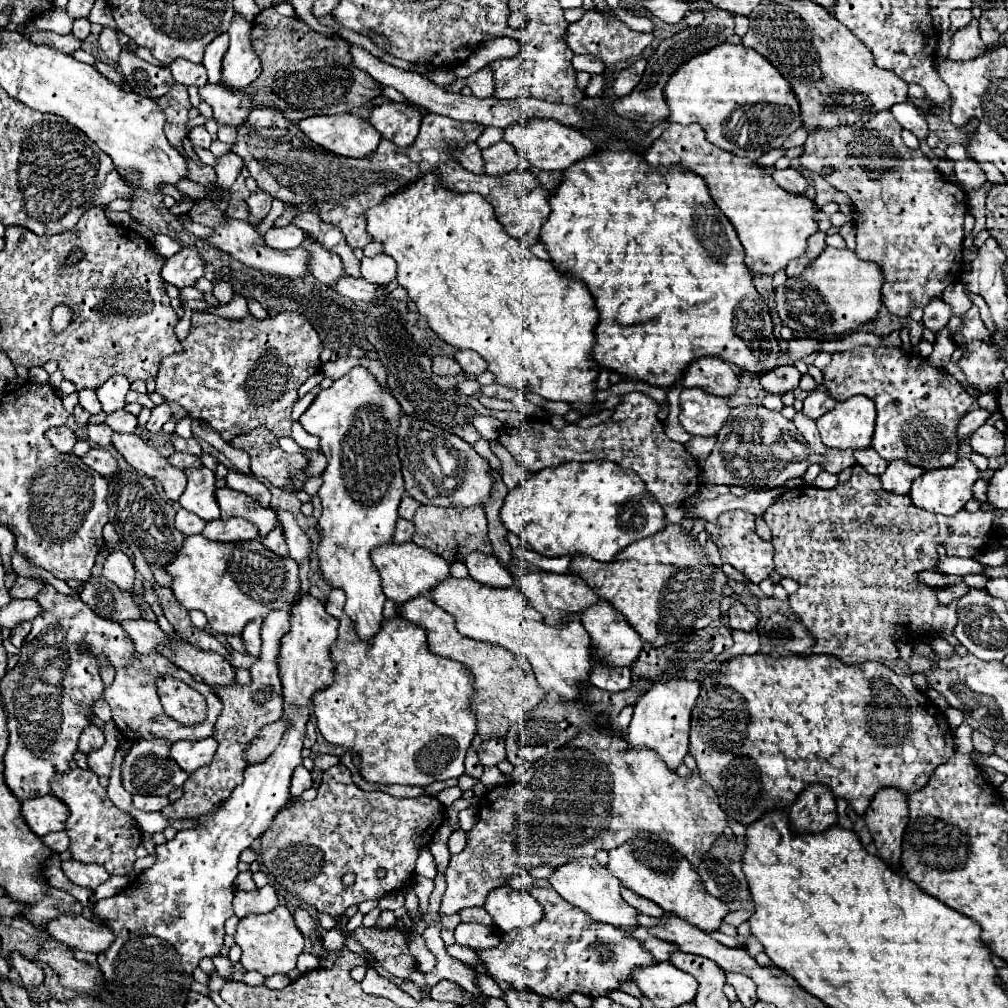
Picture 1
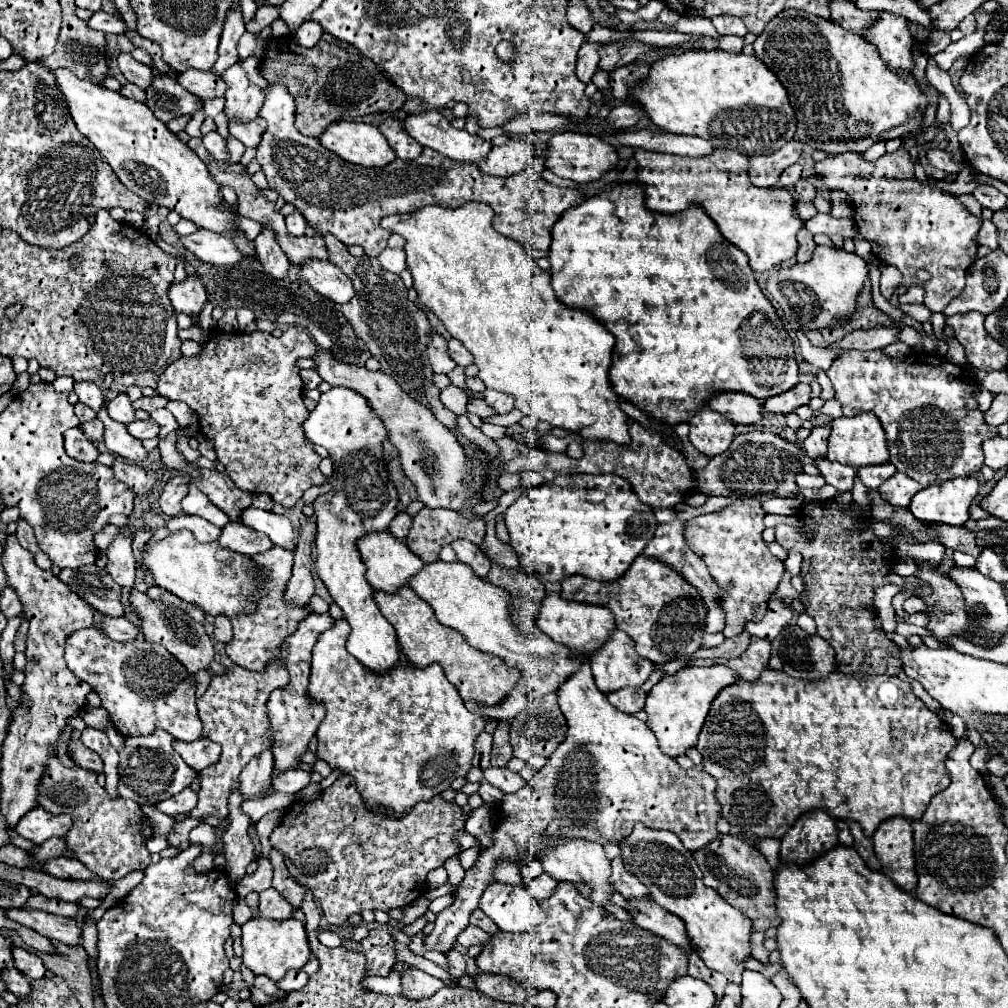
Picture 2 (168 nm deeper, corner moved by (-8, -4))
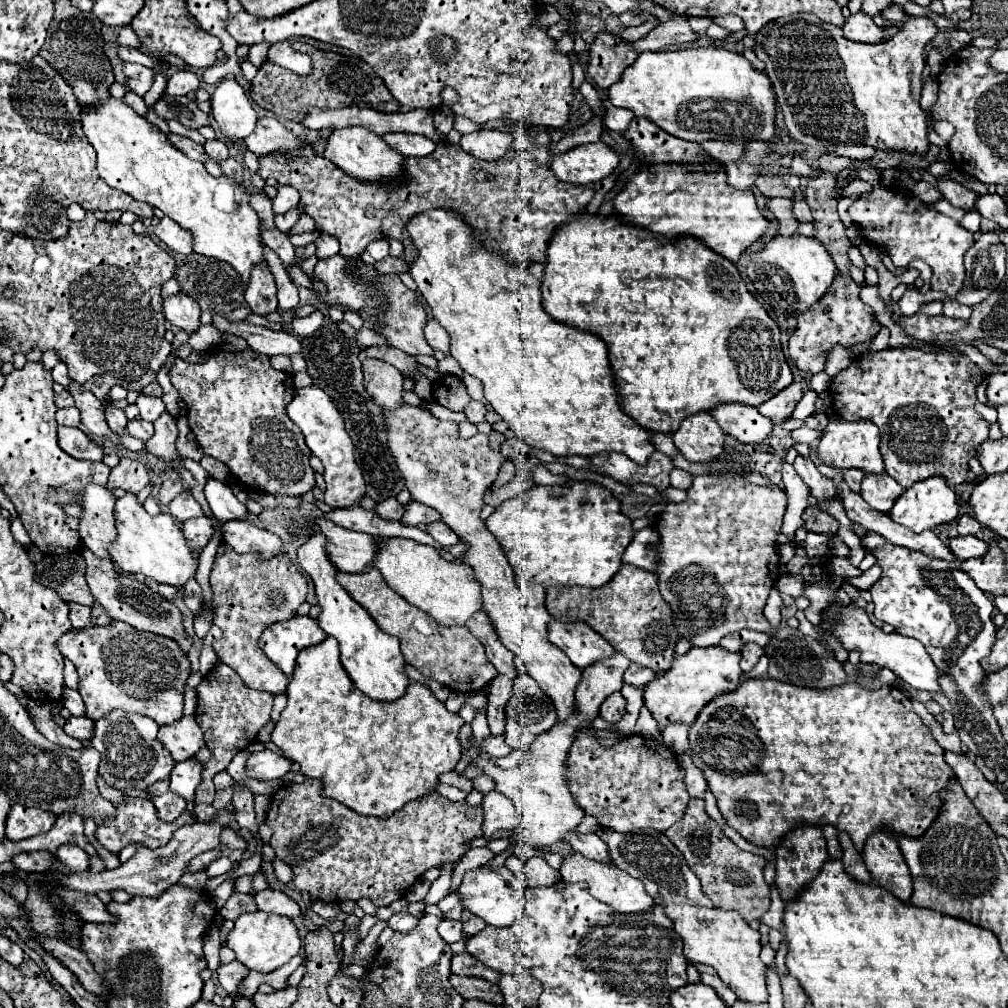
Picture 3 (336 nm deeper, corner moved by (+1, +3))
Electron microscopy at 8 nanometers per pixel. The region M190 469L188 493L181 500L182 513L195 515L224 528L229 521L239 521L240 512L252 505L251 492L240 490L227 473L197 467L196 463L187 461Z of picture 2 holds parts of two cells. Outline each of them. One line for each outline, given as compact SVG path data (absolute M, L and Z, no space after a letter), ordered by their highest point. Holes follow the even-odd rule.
M187 461L187 464L190 469L190 475L188 476L187 496L184 496L181 500L182 513L199 516L219 528L224 528L229 523L229 518L199 490L196 481L199 481L200 475L196 463Z
M198 467L199 490L207 496L211 503L219 508L229 518L229 521L239 521L240 512L252 505L251 492L240 490L229 478L227 473Z

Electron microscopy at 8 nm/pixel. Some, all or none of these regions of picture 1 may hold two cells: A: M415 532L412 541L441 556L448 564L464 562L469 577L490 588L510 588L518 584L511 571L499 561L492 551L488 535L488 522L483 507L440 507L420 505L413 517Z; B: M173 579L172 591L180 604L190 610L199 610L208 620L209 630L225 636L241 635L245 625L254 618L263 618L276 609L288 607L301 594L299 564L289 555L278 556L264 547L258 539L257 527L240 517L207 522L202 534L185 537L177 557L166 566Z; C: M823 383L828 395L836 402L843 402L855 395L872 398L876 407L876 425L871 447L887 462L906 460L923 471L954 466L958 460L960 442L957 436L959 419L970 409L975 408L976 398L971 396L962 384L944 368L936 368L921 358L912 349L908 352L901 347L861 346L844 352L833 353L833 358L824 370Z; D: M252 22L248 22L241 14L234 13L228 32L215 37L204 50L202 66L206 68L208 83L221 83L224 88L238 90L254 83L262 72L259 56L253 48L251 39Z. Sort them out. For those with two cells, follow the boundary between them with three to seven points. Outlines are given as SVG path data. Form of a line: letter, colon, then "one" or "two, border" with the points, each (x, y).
A: two, border (493, 555), (473, 551), (464, 561)
B: two, border (201, 535), (208, 539), (223, 542), (257, 539)
C: one
D: two, border (228, 32), (229, 42), (221, 60), (220, 82)

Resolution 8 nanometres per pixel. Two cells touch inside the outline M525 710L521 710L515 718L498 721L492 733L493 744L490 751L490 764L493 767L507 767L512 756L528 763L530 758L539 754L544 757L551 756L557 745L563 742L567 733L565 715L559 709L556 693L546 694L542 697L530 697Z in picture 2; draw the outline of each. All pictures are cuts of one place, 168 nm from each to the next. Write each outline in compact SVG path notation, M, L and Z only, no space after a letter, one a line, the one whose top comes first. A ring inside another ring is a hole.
M556 693L537 698L530 697L526 706L525 710L521 710L515 718L510 720L510 744L513 756L528 763L536 754L544 757L553 754L557 745L565 739L567 723L565 715L559 709Z
M498 721L492 736L493 749L490 751L490 764L493 767L507 767L507 763L513 756L510 744L510 721Z

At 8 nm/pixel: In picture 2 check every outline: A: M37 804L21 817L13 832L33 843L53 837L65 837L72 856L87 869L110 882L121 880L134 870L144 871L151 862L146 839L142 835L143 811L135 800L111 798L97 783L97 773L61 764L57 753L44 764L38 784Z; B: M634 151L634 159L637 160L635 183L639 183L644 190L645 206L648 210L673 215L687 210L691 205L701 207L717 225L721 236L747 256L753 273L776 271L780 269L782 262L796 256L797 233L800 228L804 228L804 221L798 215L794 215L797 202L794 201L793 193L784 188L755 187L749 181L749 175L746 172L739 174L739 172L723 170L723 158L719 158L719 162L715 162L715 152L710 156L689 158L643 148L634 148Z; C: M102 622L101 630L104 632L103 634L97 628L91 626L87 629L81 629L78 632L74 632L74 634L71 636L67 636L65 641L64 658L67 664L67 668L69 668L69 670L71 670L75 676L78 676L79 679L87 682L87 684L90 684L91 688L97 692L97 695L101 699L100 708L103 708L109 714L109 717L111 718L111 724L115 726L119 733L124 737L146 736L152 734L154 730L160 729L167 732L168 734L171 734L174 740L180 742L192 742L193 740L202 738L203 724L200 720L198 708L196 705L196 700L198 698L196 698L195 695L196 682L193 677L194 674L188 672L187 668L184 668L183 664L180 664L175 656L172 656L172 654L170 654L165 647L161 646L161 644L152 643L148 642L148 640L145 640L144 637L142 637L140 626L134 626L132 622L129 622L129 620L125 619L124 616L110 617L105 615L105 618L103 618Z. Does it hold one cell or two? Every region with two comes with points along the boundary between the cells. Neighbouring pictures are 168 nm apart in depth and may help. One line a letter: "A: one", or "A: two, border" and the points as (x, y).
A: two, border (38, 805), (51, 813), (66, 813), (70, 817), (72, 821), (71, 827), (63, 836)
B: one
C: two, border (104, 632), (112, 639), (119, 641), (141, 637)

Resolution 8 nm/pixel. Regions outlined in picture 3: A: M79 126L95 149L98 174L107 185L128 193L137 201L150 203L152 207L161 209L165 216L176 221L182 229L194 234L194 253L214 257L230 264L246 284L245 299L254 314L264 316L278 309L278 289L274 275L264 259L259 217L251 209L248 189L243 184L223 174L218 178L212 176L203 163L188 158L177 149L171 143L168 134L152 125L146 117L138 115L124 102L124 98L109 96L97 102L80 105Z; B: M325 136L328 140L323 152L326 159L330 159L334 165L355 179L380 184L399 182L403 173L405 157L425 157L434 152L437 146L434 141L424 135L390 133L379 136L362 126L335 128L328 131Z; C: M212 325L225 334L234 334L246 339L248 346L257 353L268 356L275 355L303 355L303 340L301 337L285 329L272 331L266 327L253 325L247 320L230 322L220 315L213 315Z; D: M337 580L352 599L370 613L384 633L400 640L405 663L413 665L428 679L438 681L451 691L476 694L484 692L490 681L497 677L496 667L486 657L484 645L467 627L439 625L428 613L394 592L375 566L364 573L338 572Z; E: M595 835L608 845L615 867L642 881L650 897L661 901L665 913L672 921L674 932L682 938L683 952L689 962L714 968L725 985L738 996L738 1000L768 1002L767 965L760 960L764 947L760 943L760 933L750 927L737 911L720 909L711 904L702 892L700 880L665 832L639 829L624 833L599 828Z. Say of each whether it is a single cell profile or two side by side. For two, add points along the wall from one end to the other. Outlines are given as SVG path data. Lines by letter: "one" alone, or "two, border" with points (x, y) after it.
A: two, border (264, 262), (260, 261), (252, 266), (246, 285)
B: two, border (382, 136), (388, 144), (405, 156)
C: one
D: one
E: one

